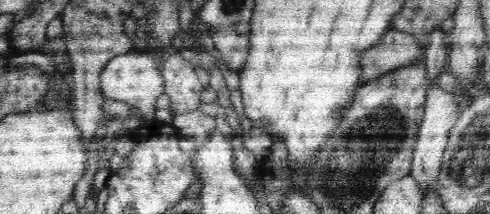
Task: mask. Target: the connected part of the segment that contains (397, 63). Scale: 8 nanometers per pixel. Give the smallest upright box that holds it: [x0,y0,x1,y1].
[360,28,426,82]

